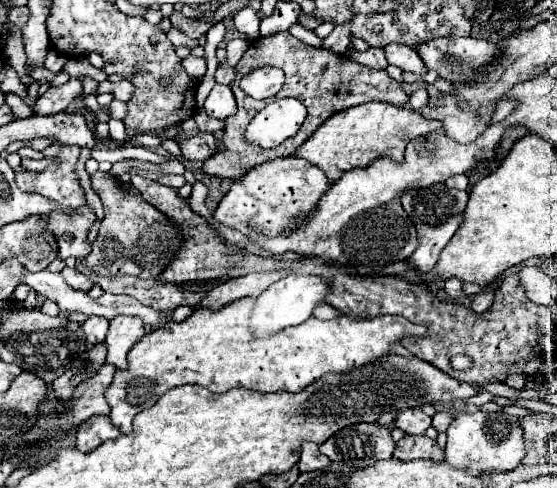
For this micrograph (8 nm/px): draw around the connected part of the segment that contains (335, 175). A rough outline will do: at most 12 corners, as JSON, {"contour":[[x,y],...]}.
{"contour":[[369,101],[299,147],[331,183],[379,157],[401,159],[441,121]]}

